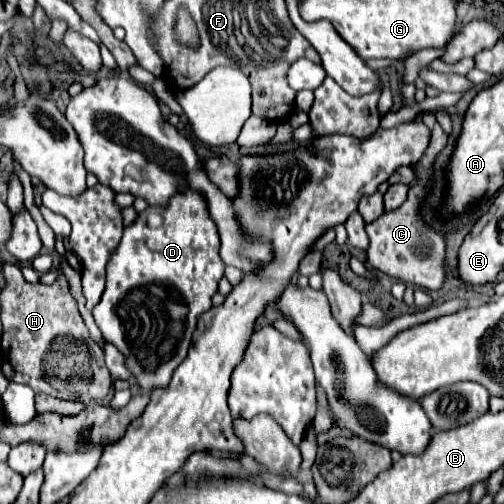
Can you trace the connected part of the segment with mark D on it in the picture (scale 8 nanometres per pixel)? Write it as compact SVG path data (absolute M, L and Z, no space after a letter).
M182 188L166 206L148 206L138 218L124 228L120 244L112 250L106 266L106 290L92 316L106 342L112 342L128 362L136 382L144 390L166 386L172 372L184 362L196 320L202 312L212 308L212 294L224 276L224 262L220 258L220 236L210 216L208 202L202 192Z

